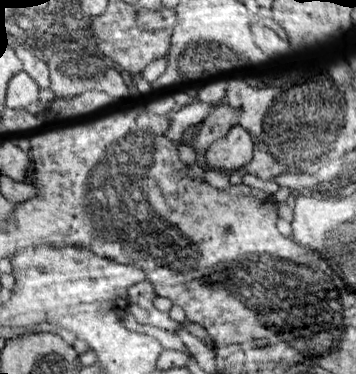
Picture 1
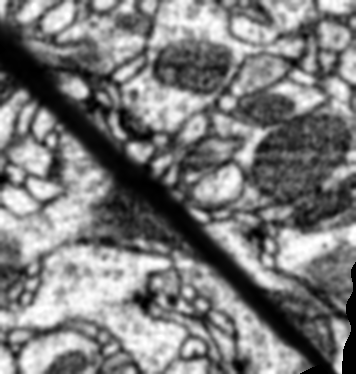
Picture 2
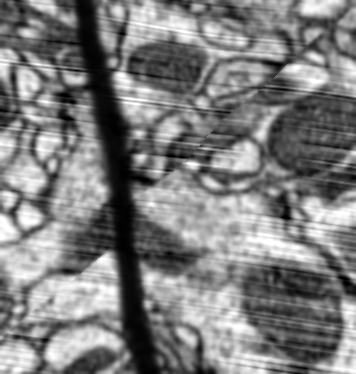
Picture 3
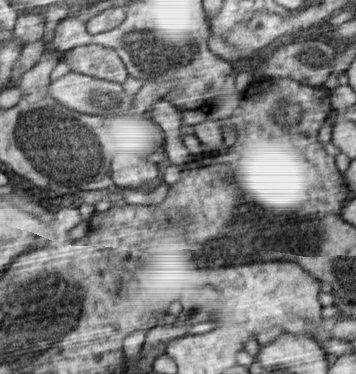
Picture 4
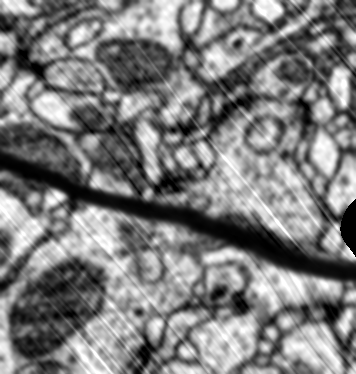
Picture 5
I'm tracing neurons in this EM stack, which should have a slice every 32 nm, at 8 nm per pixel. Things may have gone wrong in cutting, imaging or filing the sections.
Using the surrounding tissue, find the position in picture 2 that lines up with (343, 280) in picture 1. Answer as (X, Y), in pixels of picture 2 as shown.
(329, 304)

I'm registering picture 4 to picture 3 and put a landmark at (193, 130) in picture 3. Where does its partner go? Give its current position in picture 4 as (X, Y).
(141, 116)

